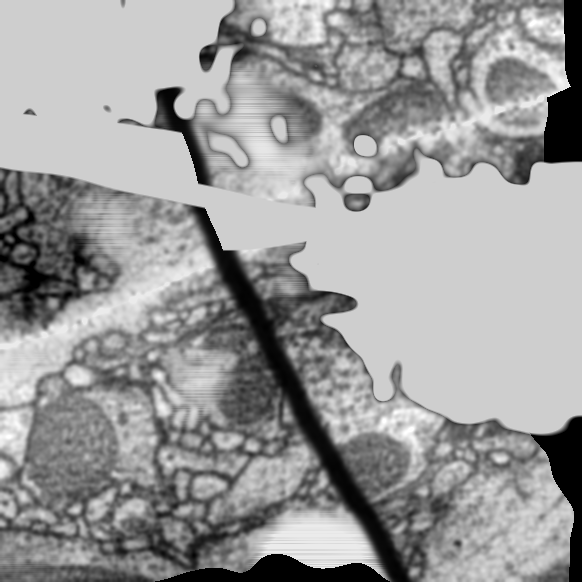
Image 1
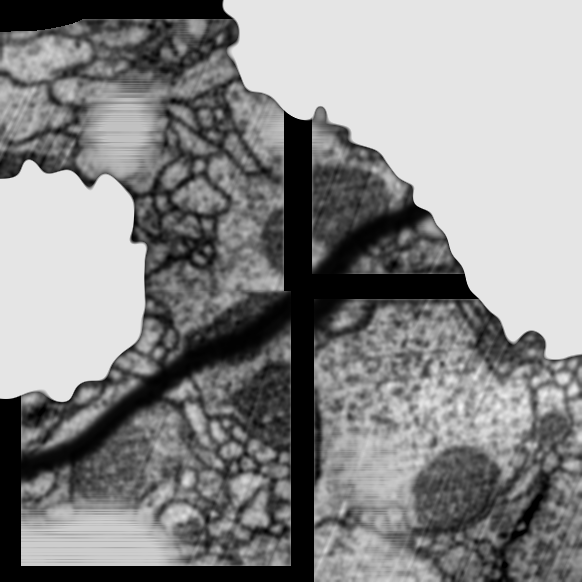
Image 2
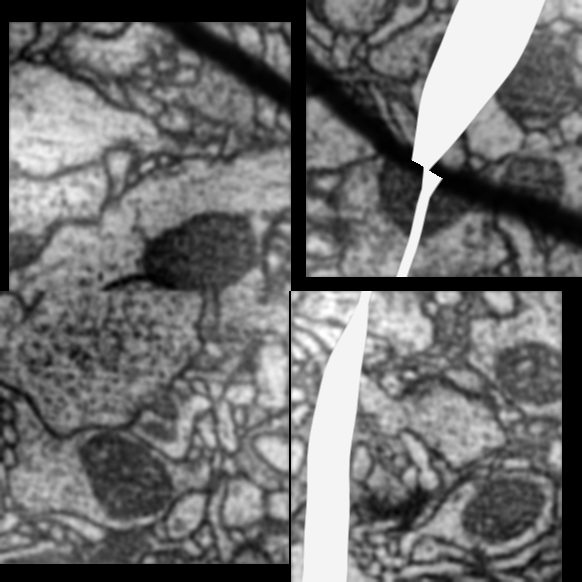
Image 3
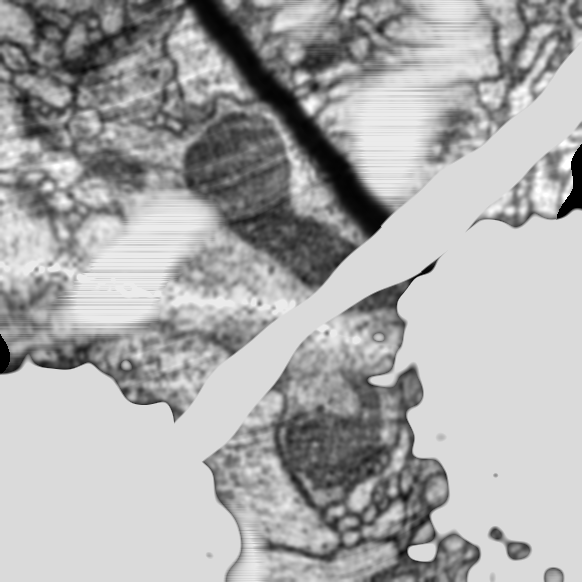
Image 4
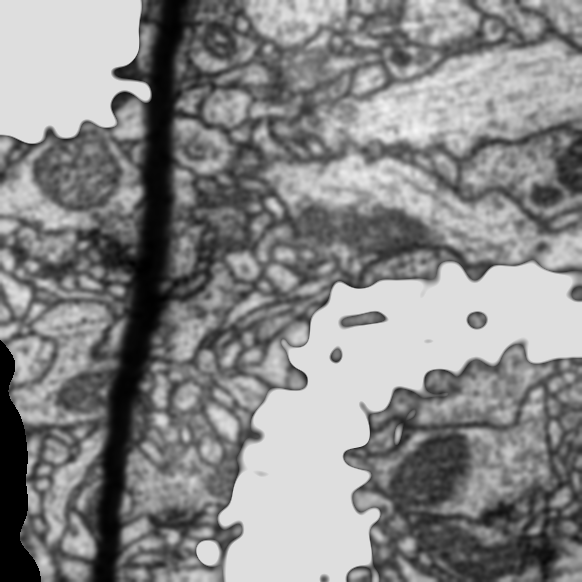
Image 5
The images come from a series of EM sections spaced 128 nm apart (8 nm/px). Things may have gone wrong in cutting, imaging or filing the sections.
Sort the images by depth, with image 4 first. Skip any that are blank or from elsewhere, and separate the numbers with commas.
4, 2, 1, 5, 3

